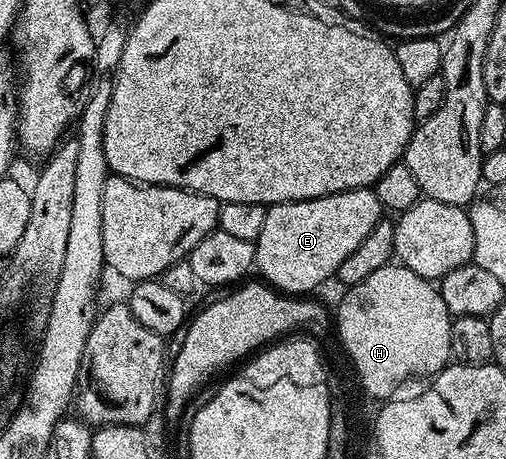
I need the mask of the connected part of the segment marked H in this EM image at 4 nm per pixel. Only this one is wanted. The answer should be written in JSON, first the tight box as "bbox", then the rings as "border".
{"bbox":[335,265,453,401],"border":[[[390,265],[375,269],[371,277],[366,277],[359,281],[359,285],[348,288],[342,303],[335,308],[335,321],[341,325],[335,331],[336,338],[349,343],[349,363],[357,370],[362,389],[381,399],[380,401],[388,400],[400,383],[405,383],[416,375],[432,377],[450,362],[453,319],[447,305],[443,305],[440,290],[430,280],[411,273],[411,269],[406,267]]]}

